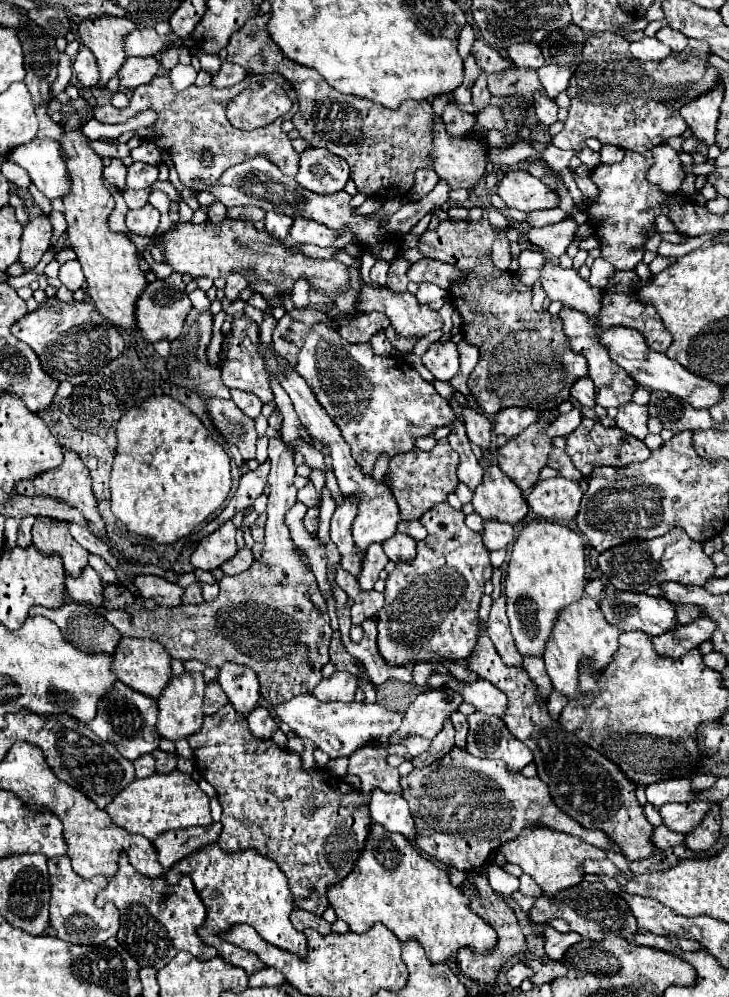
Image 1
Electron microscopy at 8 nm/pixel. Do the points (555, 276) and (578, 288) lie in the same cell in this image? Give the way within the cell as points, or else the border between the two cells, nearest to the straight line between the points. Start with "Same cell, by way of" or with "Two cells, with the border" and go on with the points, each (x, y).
Same cell, by way of (577, 287)

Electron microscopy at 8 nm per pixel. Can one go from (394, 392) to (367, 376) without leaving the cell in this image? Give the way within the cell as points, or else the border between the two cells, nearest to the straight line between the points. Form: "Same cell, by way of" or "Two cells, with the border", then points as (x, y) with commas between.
Same cell, by way of (390, 385)

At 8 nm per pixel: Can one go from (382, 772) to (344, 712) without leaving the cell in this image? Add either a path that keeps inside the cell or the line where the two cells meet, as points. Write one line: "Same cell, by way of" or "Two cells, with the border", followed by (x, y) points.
Two cells, with the border (349, 757), (352, 756), (352, 754), (356, 752), (358, 748), (361, 748), (364, 744), (378, 743), (382, 744), (382, 746), (385, 747)

